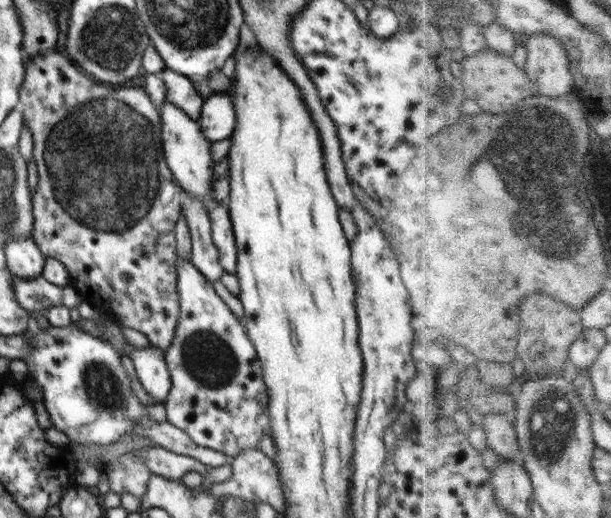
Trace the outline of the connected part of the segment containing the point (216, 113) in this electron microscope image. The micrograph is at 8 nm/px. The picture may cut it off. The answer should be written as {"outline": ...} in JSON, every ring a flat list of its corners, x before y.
{"outline":[[216,94,205,99,198,123,212,143,230,139,237,124,235,106,229,94]]}

